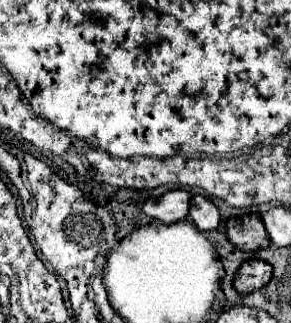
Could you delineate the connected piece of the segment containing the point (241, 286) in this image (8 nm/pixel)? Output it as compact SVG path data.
M251 259L251 261L245 261L237 273L235 273L235 279L233 279L233 287L241 293L241 295L247 295L251 291L257 291L261 287L265 287L271 279L271 271L273 267L267 263L267 261L261 261L261 259Z

